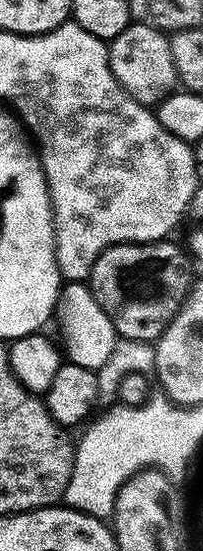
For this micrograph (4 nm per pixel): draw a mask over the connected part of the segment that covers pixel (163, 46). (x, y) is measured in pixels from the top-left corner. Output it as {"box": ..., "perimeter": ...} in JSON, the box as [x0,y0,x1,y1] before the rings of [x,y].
{"box":[107,21,179,108],"perimeter":[[[133,21],[118,37],[110,40],[107,56],[113,77],[143,107],[158,108],[175,94],[179,78],[173,65],[171,40],[158,27],[147,21]]]}

